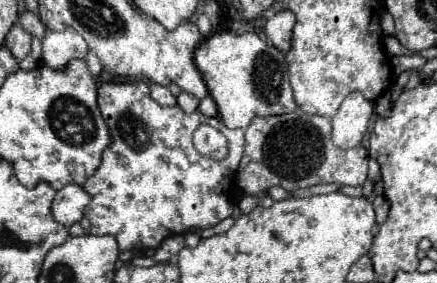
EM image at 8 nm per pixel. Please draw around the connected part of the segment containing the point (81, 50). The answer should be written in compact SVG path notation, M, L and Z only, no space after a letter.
M73 28L67 30L49 30L43 38L43 60L51 68L65 68L69 60L85 58L89 52L85 40L81 34L77 34Z

